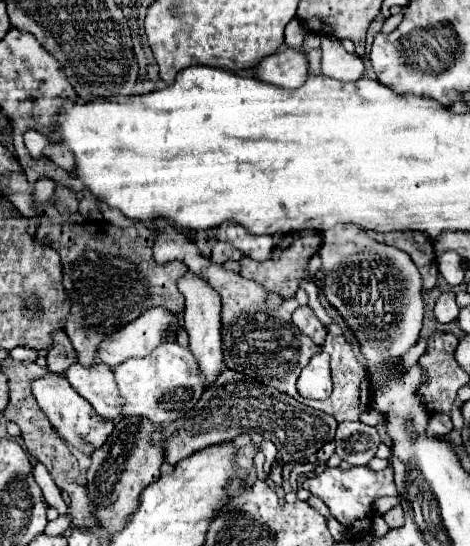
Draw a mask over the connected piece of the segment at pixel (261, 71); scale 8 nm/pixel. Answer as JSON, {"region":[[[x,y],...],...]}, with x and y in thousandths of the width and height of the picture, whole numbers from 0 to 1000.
{"region":[[[609,90],[570,101],[545,119],[545,145],[596,163],[630,163],[651,148],[655,112],[643,93]]]}

